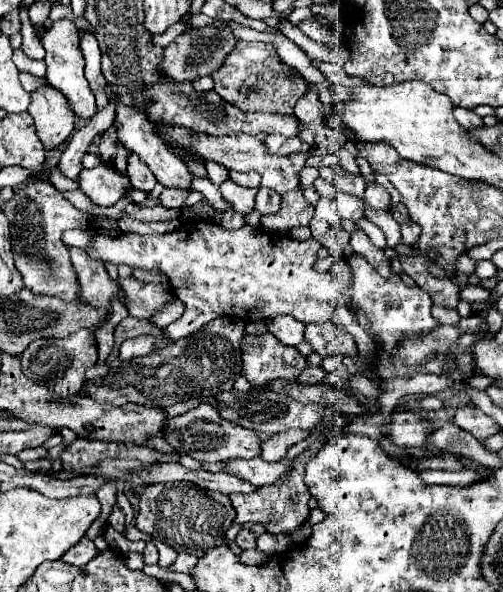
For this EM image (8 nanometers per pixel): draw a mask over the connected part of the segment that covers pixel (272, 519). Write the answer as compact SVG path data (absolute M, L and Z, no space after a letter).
M326 439L316 441L316 443L312 443L308 449L304 449L304 451L292 461L292 469L288 471L288 477L280 477L280 481L276 481L276 485L258 487L254 493L248 493L248 495L230 493L230 501L232 501L234 509L236 509L234 525L242 525L242 523L254 521L254 523L264 525L264 529L266 529L268 533L292 533L292 541L304 543L312 533L311 527L306 524L308 513L310 513L310 509L308 509L310 493L308 493L308 487L304 485L304 467L306 467L306 463L308 463L312 457L316 457L316 453L322 449L324 443L326 443Z

